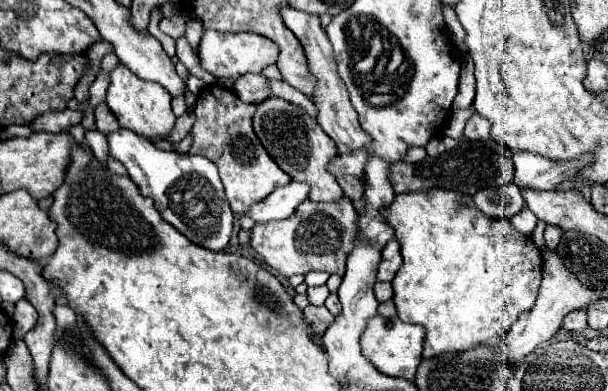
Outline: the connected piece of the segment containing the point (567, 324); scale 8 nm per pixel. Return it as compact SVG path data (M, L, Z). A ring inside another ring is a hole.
M580 310L570 312L570 314L566 314L564 320L562 320L562 328L570 330L570 332L584 330L586 326L588 326L588 324L586 324L586 314L584 314L584 310L582 310L582 312L580 312Z

